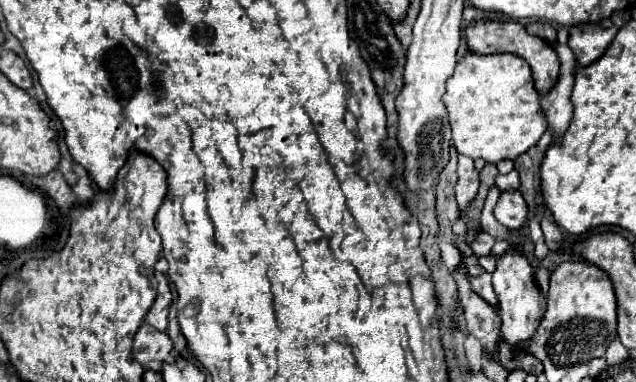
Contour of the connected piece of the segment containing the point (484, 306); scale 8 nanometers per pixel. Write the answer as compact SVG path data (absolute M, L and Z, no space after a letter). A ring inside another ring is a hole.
M460 264L460 270L456 270L452 276L458 284L458 294L460 294L460 302L466 318L466 330L472 336L476 336L490 354L494 354L494 348L500 338L498 310L470 290L468 270L464 268L464 264Z

